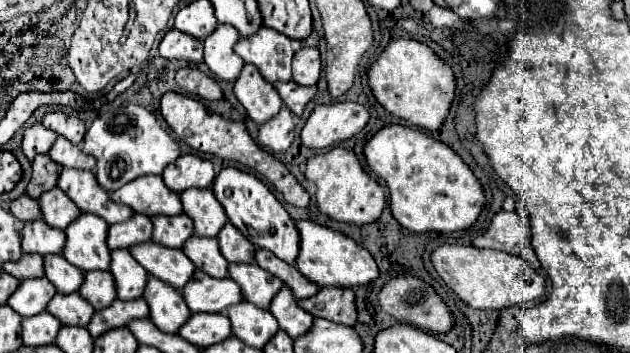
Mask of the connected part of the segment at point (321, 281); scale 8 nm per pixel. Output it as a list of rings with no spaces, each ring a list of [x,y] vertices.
[[[298,221],[296,227],[300,231],[300,255],[296,259],[296,267],[318,287],[358,287],[378,277],[374,257],[362,245],[354,243],[354,239],[312,221]]]

